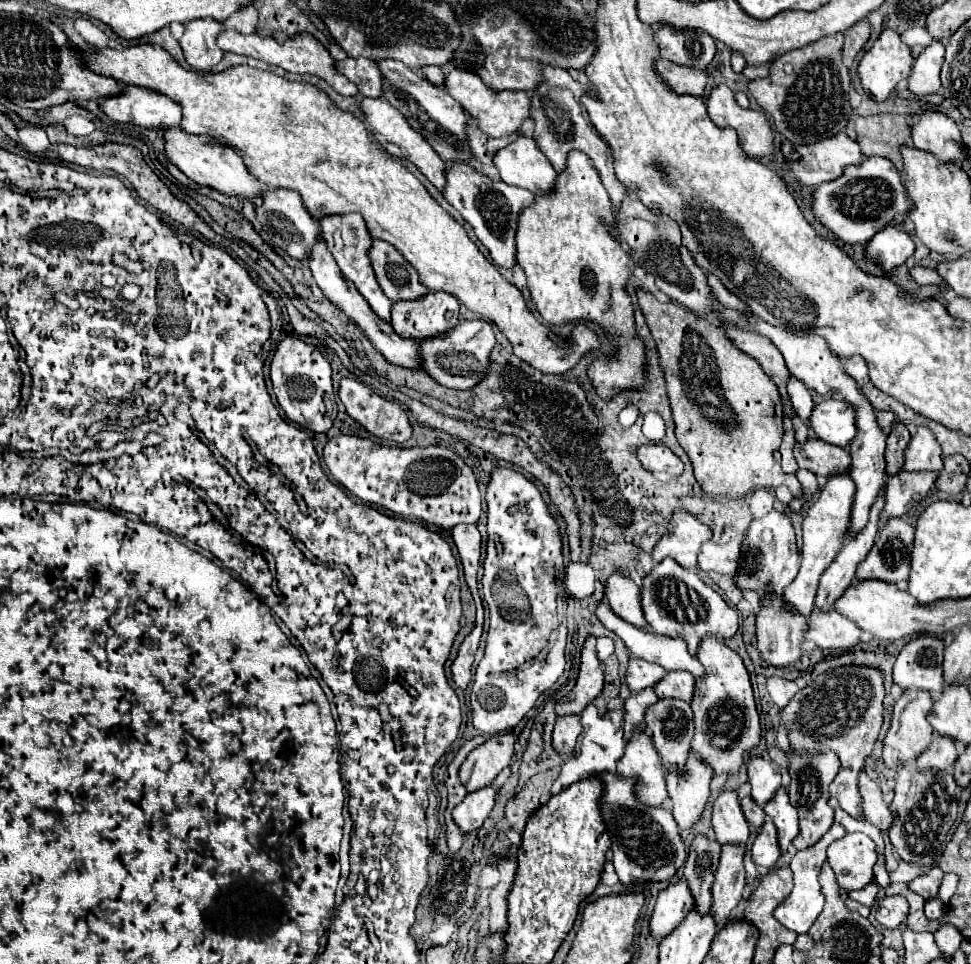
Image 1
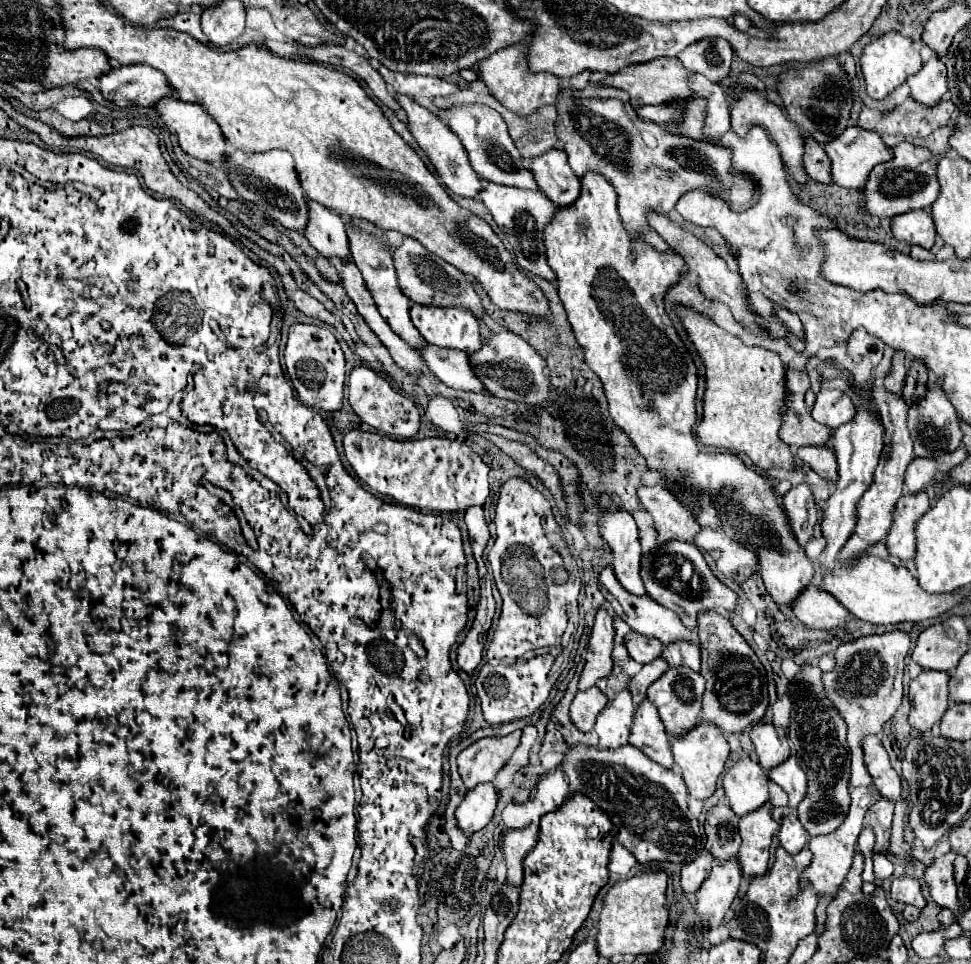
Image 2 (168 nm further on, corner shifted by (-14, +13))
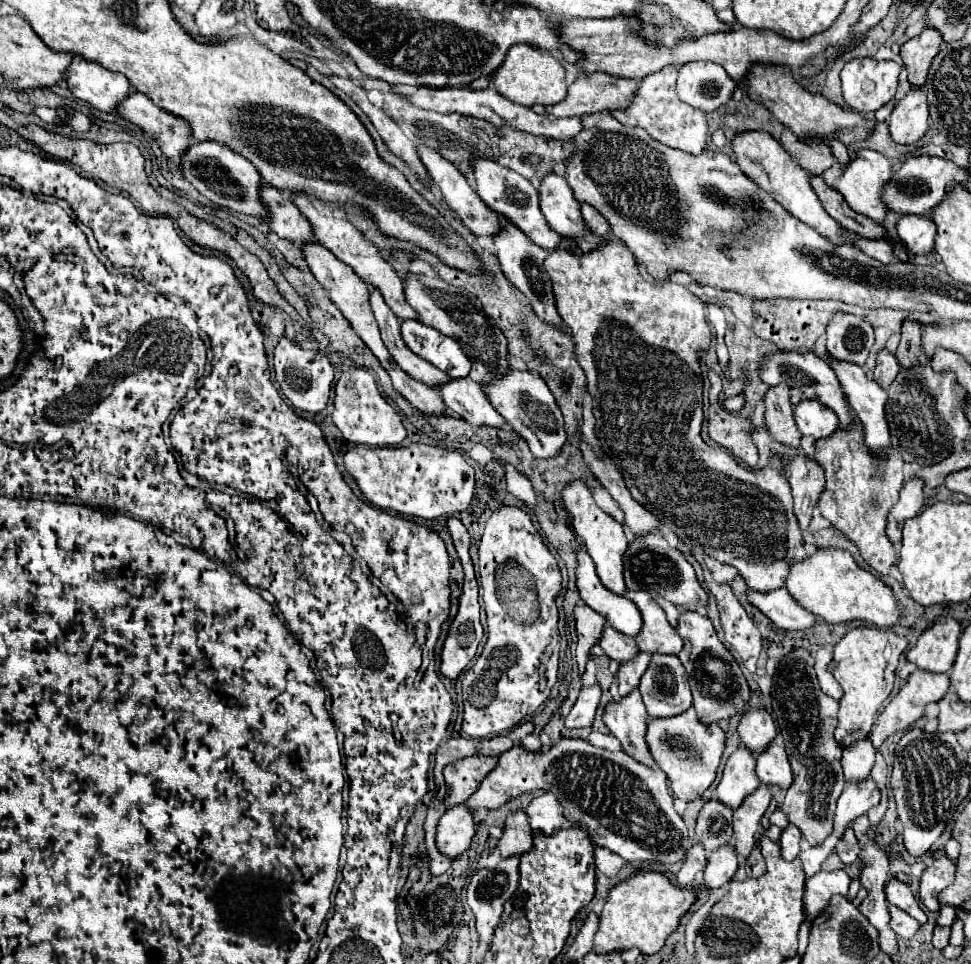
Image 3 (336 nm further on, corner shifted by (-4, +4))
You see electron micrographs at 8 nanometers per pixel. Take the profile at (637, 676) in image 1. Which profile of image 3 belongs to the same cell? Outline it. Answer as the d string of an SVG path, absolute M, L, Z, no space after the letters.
M610 626L602 632L602 638L600 638L598 644L602 646L602 650L604 650L612 660L618 660L618 662L632 660L632 658L640 652L640 648L638 648L638 644L636 644L634 638L628 638L628 636L624 636L624 634L616 632L616 630L610 628Z

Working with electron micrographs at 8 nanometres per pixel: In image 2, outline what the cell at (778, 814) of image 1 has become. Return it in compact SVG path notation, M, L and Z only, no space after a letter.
M790 755L786 761L776 765L768 773L768 777L788 793L790 807L798 807L798 803L800 803L800 799L804 797L804 791L806 791L806 775L800 769L796 757Z

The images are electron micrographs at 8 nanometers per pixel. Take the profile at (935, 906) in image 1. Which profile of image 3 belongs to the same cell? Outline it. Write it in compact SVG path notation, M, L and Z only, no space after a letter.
M936 926L934 928L934 936L932 936L932 944L936 948L944 948L950 940L950 928L948 926Z

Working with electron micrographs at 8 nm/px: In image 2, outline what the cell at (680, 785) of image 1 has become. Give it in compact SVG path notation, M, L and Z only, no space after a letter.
M698 721L696 727L692 727L690 731L672 737L672 755L674 755L674 763L680 767L684 783L688 787L688 793L694 799L708 799L714 789L716 789L716 781L720 777L720 773L724 771L724 765L728 761L730 755L730 747L726 741L726 735L722 733L720 727L716 727L714 723L708 721Z

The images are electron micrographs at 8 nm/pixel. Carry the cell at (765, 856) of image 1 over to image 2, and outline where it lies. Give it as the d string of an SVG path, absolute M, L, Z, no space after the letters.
M788 811L780 825L780 845L788 853L798 853L806 845L806 829L800 825L794 811Z

